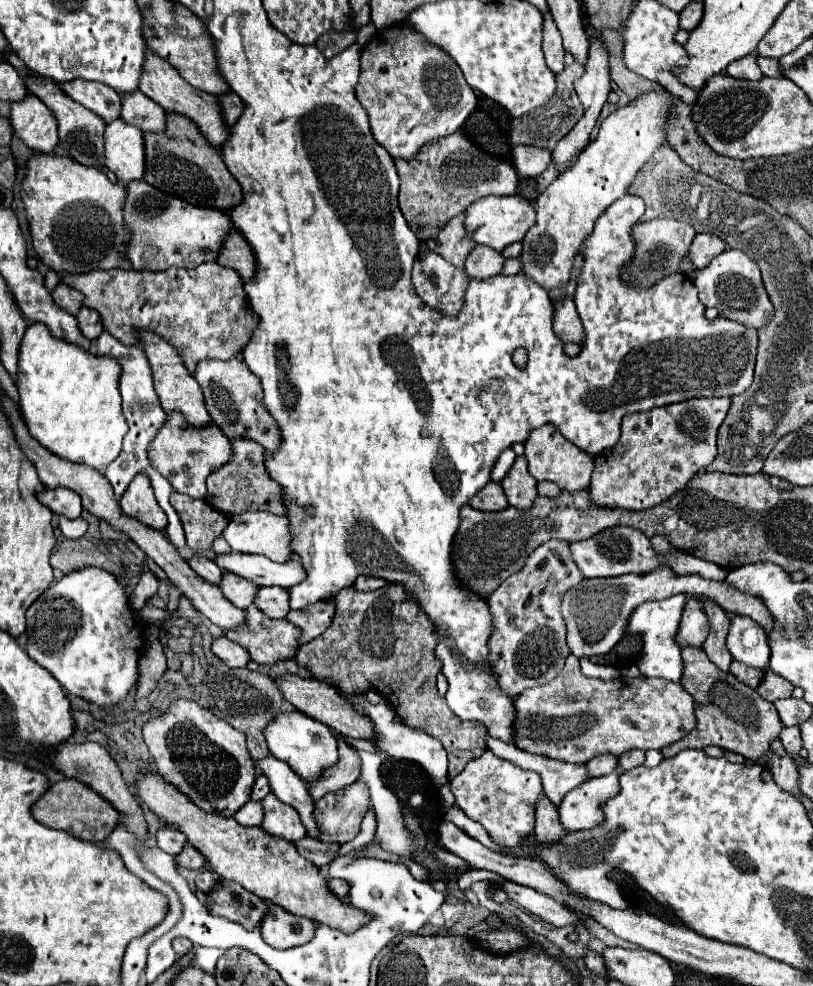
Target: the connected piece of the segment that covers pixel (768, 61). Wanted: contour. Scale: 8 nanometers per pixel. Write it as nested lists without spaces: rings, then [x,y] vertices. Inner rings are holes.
[[[759,54],[757,56],[757,66],[763,72],[763,76],[779,76],[779,62],[775,58],[763,58]]]

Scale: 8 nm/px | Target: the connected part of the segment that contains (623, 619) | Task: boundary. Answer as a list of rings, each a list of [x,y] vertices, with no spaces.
[[[659,566],[657,570],[647,574],[623,574],[615,578],[585,578],[577,586],[569,588],[561,598],[561,614],[567,624],[567,646],[571,654],[577,658],[607,654],[623,638],[627,620],[639,604],[649,600],[665,600],[675,594],[689,594],[689,596],[693,594],[693,596],[711,598],[729,614],[735,612],[735,614],[745,614],[753,618],[765,628],[767,634],[775,628],[775,618],[759,598],[747,596],[735,590],[733,586],[729,586],[727,582],[705,580],[699,574],[679,576],[669,566]]]

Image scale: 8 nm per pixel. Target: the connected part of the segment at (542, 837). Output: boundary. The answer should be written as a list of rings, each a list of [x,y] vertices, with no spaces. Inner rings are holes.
[[[539,800],[537,804],[537,822],[535,822],[535,838],[541,842],[541,844],[553,844],[553,842],[559,842],[563,840],[569,832],[565,832],[563,824],[559,822],[559,814],[557,814],[557,808],[545,800]]]

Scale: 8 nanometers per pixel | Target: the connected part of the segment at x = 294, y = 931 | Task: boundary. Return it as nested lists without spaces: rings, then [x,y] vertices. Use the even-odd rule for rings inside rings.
[[[271,904],[269,914],[261,924],[261,936],[273,948],[285,950],[293,946],[307,944],[315,934],[315,922],[303,916],[293,916],[291,912]]]

